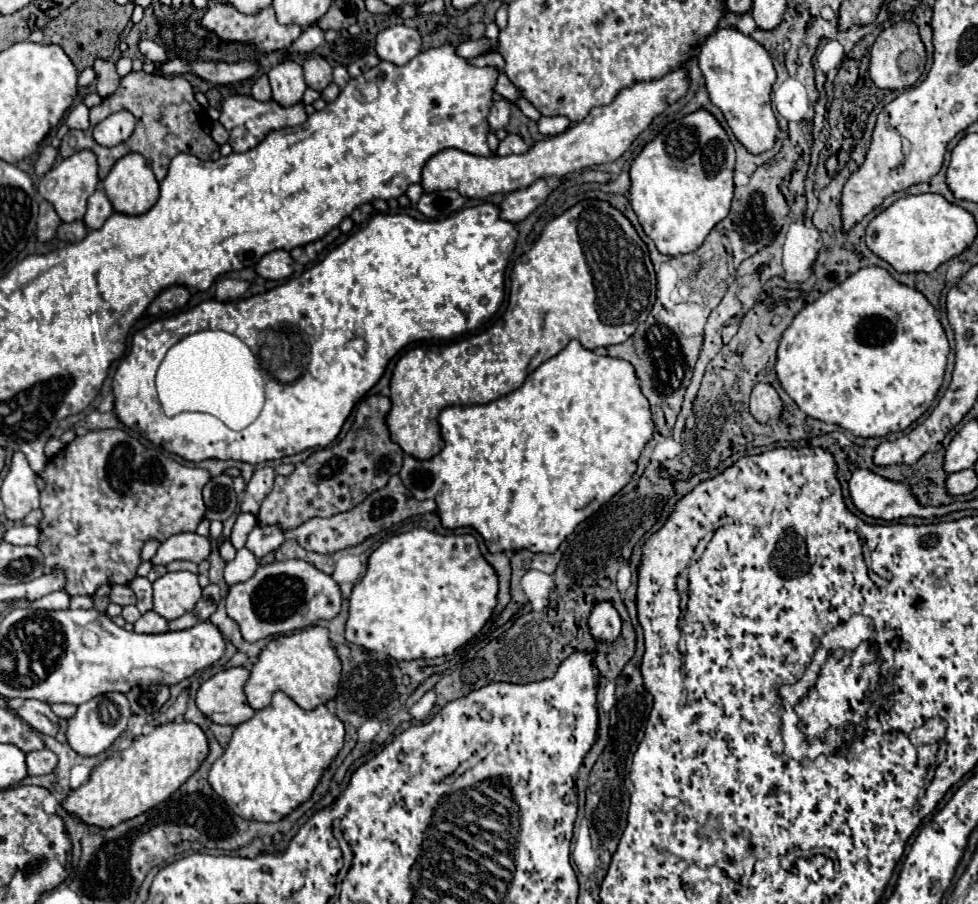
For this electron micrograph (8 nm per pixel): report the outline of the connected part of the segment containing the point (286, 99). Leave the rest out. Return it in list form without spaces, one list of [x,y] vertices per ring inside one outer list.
[[[283,60],[277,66],[271,68],[267,74],[271,88],[273,88],[273,100],[277,100],[281,106],[293,106],[303,98],[303,92],[307,90],[305,78],[303,78],[303,66],[295,60]]]

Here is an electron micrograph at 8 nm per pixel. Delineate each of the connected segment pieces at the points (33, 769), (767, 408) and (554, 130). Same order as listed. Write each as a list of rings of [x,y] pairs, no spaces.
[[[49,748],[35,750],[35,752],[29,752],[27,754],[27,770],[29,770],[29,776],[49,774],[55,766],[57,766],[57,756]]]
[[[757,384],[751,392],[751,414],[757,422],[769,422],[779,418],[783,402],[771,384]]]
[[[553,116],[553,118],[539,118],[539,132],[545,134],[545,136],[555,136],[555,134],[561,134],[563,130],[569,128],[569,118],[567,116]]]

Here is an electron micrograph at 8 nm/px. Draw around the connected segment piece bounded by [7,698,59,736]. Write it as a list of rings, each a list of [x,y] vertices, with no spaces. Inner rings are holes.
[[[7,698],[9,706],[35,730],[47,736],[55,736],[59,730],[59,718],[53,714],[49,704],[39,700],[21,700],[21,698]]]

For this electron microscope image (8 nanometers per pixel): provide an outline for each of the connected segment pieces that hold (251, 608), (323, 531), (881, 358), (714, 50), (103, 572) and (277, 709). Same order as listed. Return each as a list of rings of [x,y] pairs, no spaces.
[[[275,560],[271,564],[261,564],[249,580],[233,584],[227,594],[227,614],[239,624],[241,636],[245,636],[247,642],[307,628],[317,620],[337,616],[339,610],[341,590],[337,582],[305,560]]]
[[[391,476],[389,484],[385,488],[371,492],[353,510],[347,510],[343,514],[335,514],[331,518],[311,518],[311,520],[303,522],[299,528],[293,528],[293,536],[299,542],[299,546],[303,546],[305,550],[319,552],[319,554],[333,554],[343,548],[357,546],[367,536],[373,536],[373,534],[381,532],[383,528],[389,528],[397,522],[403,522],[409,516],[417,516],[417,514],[425,514],[425,512],[433,512],[433,510],[435,510],[435,500],[423,500],[423,502],[415,500],[407,492],[407,488],[399,480],[399,476]]]
[[[871,266],[871,268],[861,268],[859,272],[851,274],[845,282],[837,284],[835,288],[831,288],[829,292],[825,292],[823,296],[819,296],[815,302],[807,304],[793,318],[793,322],[783,332],[783,338],[779,342],[775,370],[777,370],[777,378],[779,378],[779,384],[783,386],[783,390],[791,396],[791,400],[807,416],[811,416],[815,420],[821,420],[821,422],[827,422],[827,424],[837,424],[843,430],[849,430],[851,434],[861,436],[861,438],[881,438],[885,434],[905,430],[909,424],[913,424],[931,406],[931,402],[935,400],[935,394],[937,394],[937,390],[941,388],[941,382],[943,382],[947,354],[949,354],[949,342],[947,342],[945,332],[943,332],[943,326],[941,326],[939,318],[935,316],[935,310],[927,302],[927,298],[921,292],[917,292],[917,290],[913,290],[909,286],[903,286],[903,284],[895,282],[895,278],[885,268]]]
[[[719,28],[701,44],[697,60],[709,98],[721,108],[735,138],[753,154],[771,150],[779,126],[771,110],[771,86],[777,74],[769,52],[751,36],[745,36],[735,28]]]
[[[105,428],[69,442],[59,454],[49,458],[41,478],[45,480],[45,488],[41,490],[43,518],[39,522],[41,534],[37,546],[45,556],[43,572],[65,572],[63,592],[69,596],[93,596],[103,584],[127,584],[137,576],[145,540],[157,538],[165,542],[173,534],[197,530],[197,524],[205,516],[201,490],[211,476],[203,468],[189,468],[175,462],[161,450],[145,448],[137,438],[119,428]]]
[[[275,692],[269,706],[257,710],[251,720],[235,728],[223,756],[217,758],[209,770],[209,784],[237,816],[257,822],[279,822],[311,796],[323,770],[343,748],[343,736],[345,730],[341,720],[323,704],[313,710],[303,710],[285,692]]]

